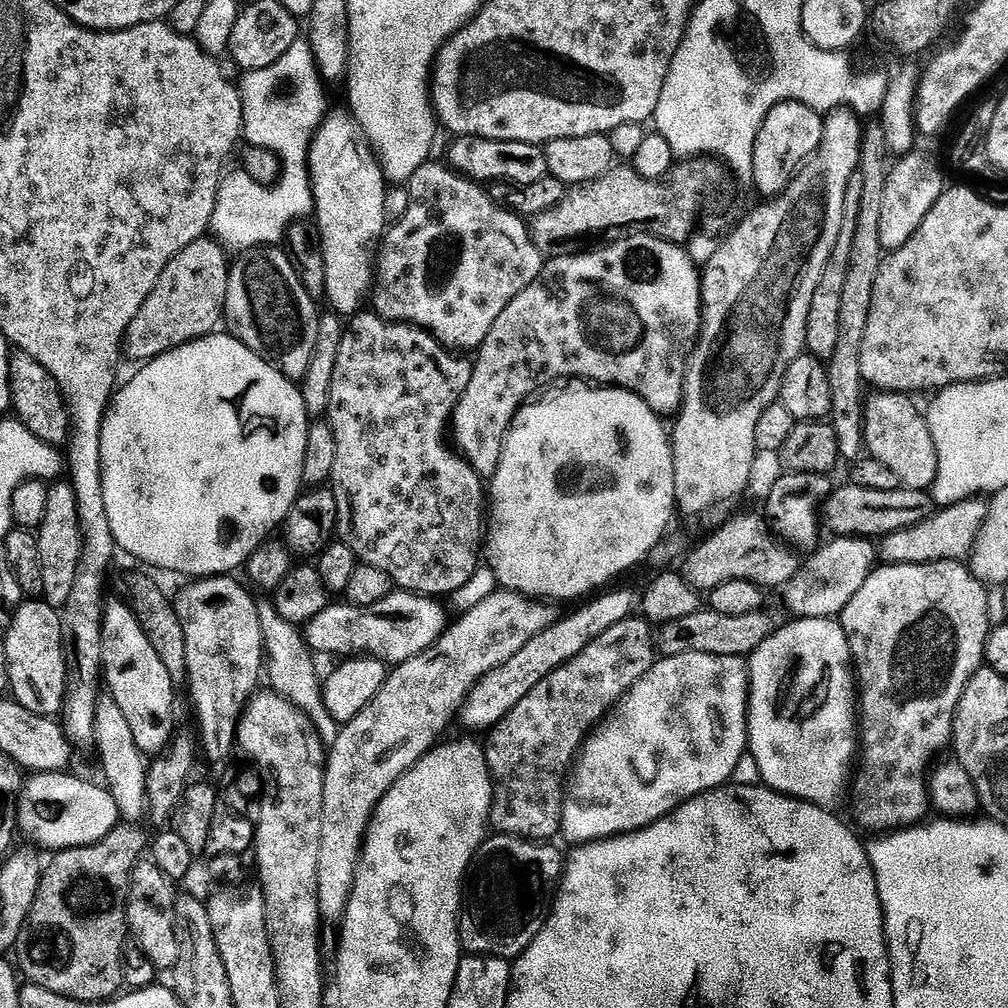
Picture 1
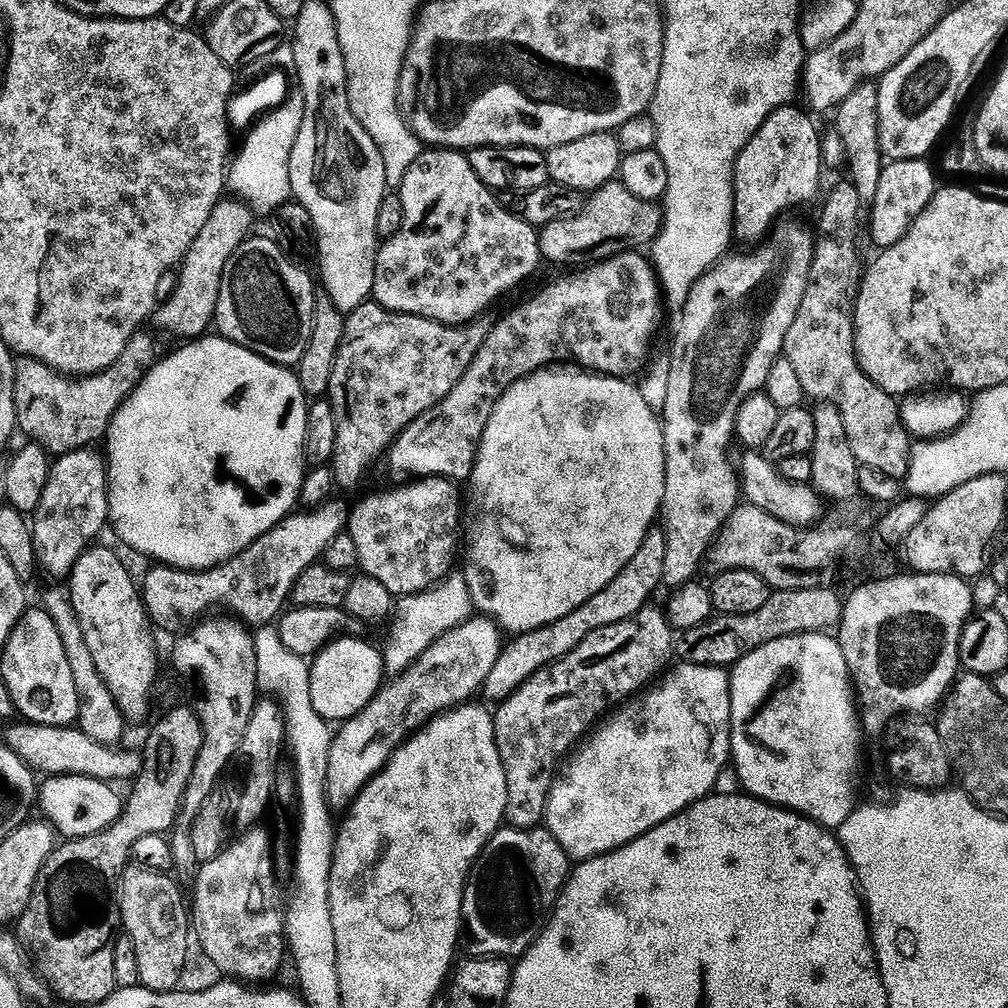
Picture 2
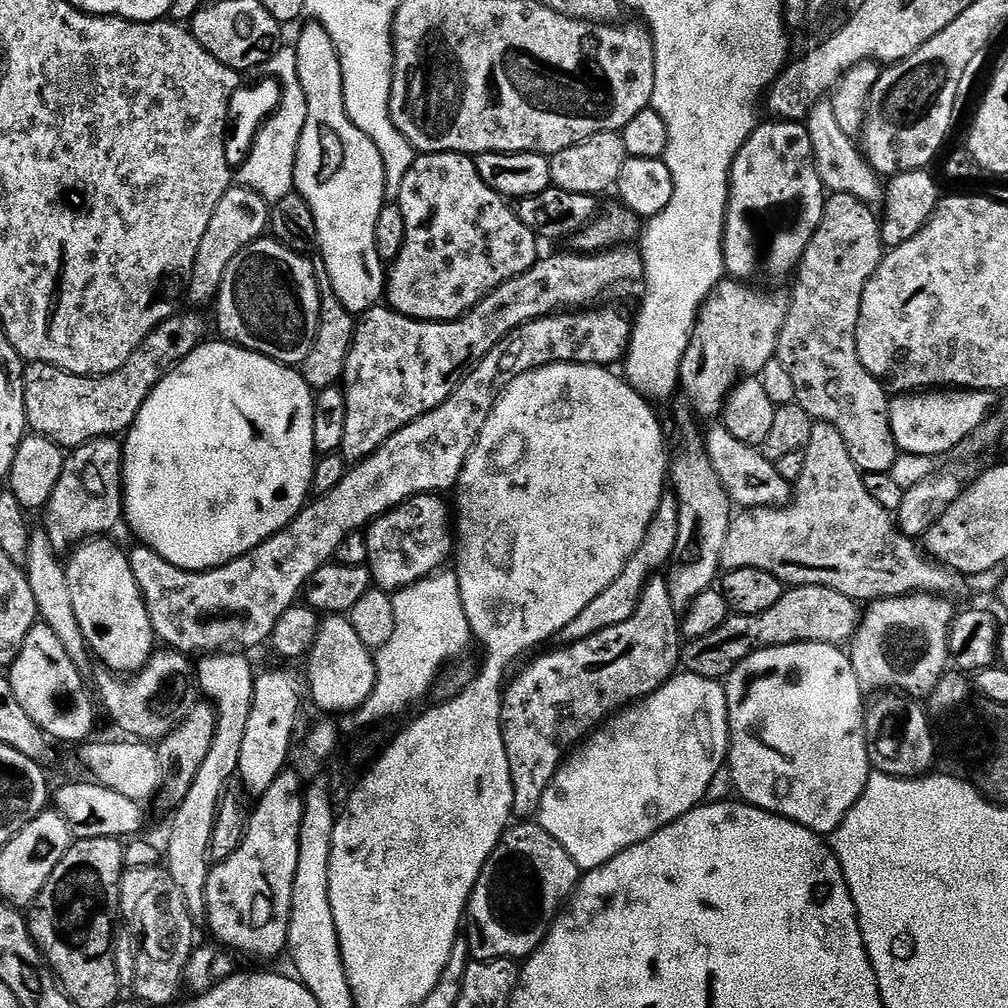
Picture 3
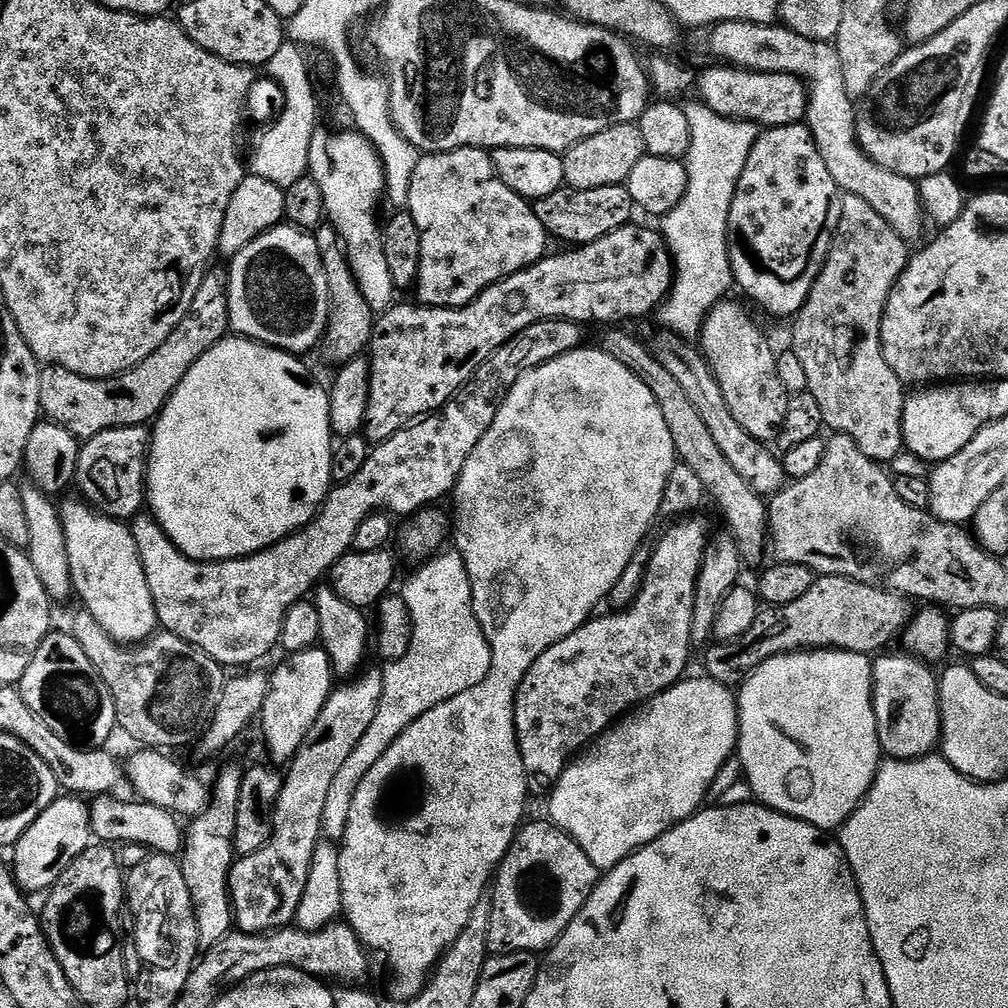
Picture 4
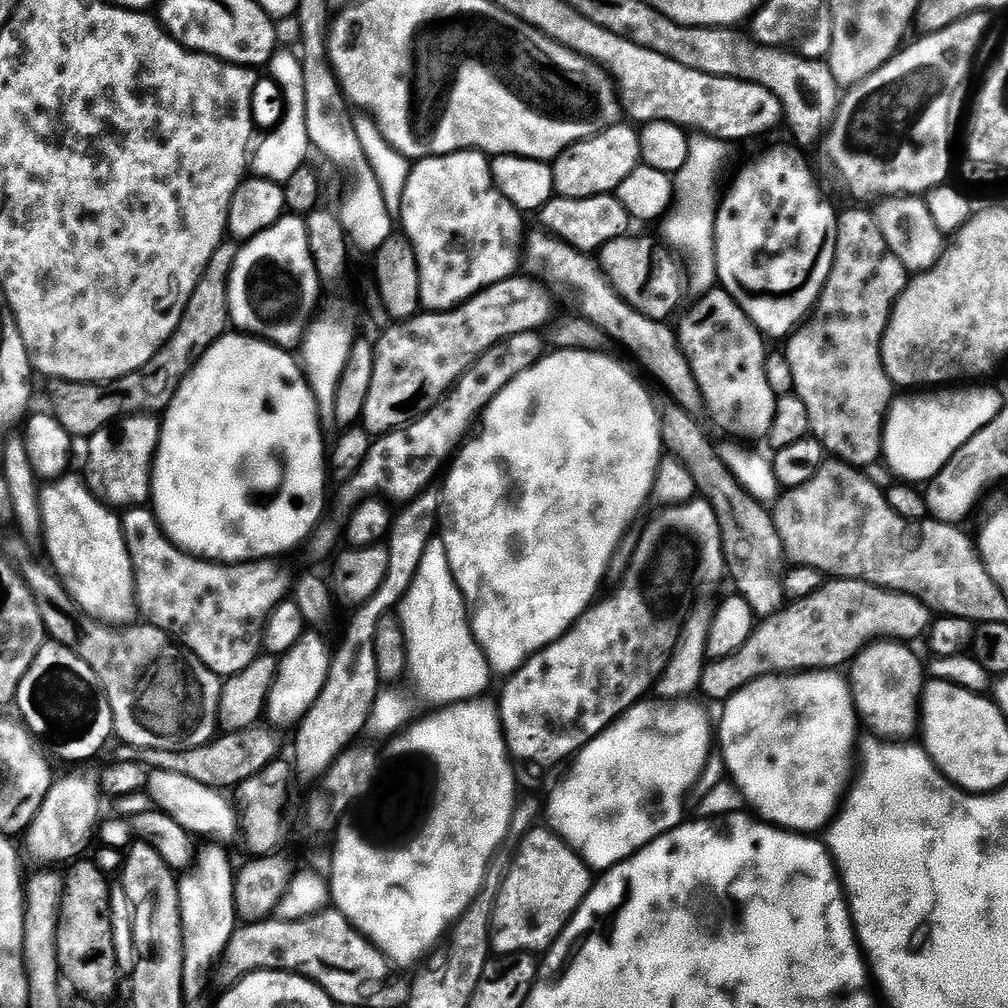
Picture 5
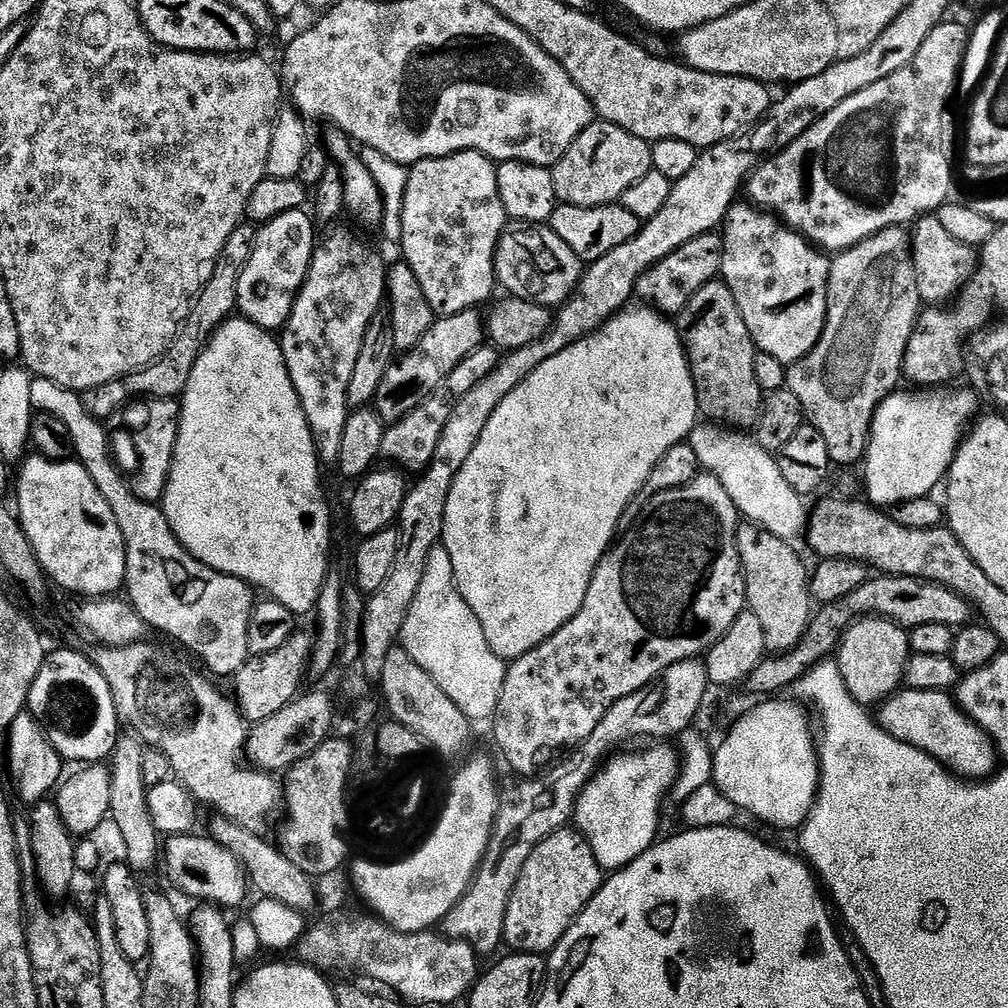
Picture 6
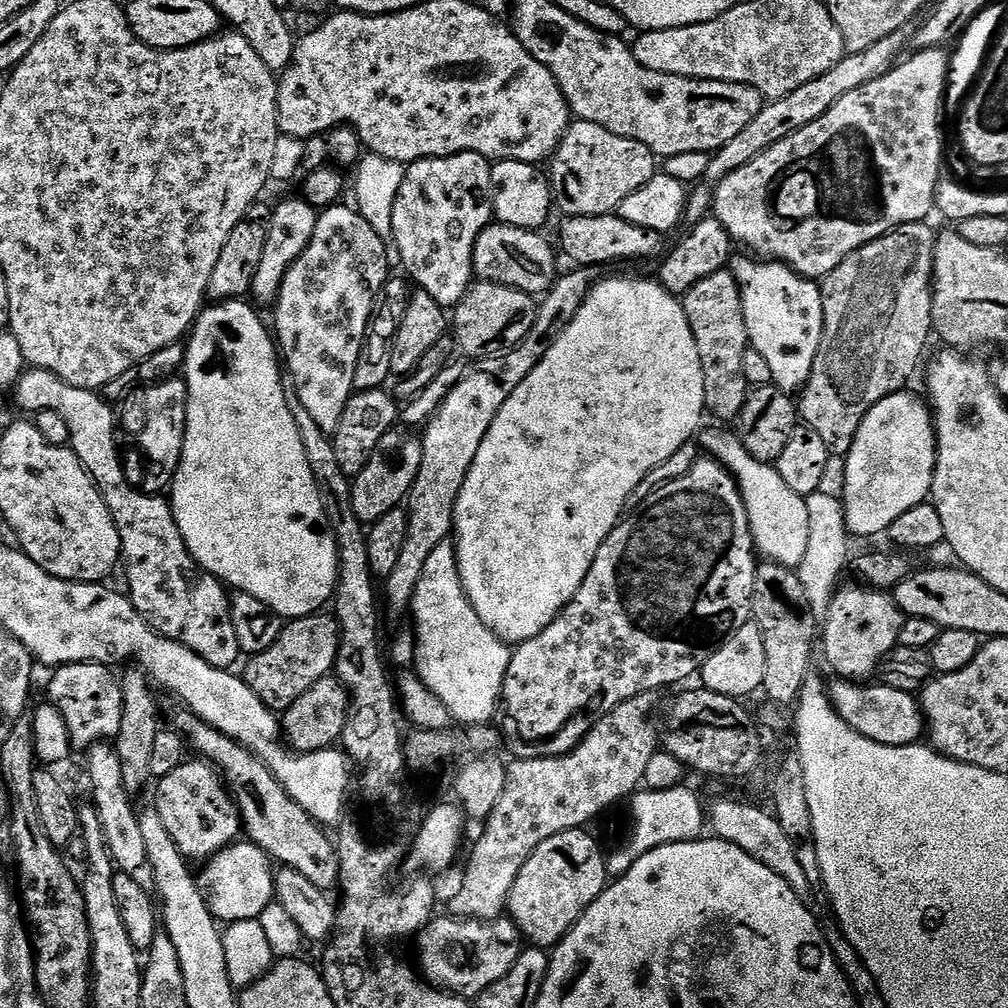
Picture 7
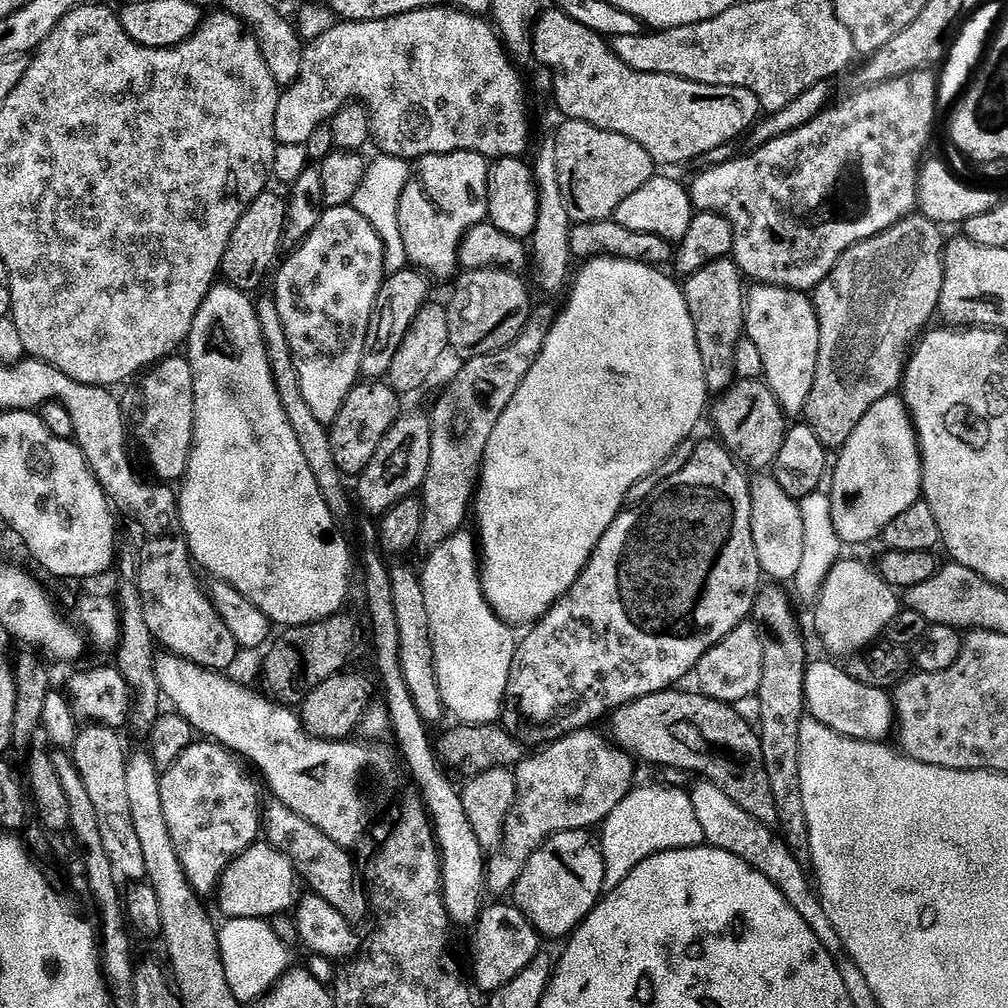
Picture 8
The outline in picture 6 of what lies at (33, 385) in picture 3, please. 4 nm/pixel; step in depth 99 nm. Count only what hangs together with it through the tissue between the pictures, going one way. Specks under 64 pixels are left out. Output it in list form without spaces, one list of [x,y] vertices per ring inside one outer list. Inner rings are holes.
[[[241,222],[234,230],[234,234],[226,238],[226,246],[222,246],[219,258],[215,264],[211,265],[206,279],[201,283],[200,293],[193,299],[188,310],[188,317],[184,319],[179,332],[176,333],[159,360],[149,364],[143,372],[131,372],[122,380],[106,382],[102,386],[90,388],[83,393],[82,399],[86,410],[90,410],[94,418],[108,422],[116,411],[117,415],[133,398],[157,396],[170,400],[183,397],[186,386],[190,382],[190,374],[194,374],[194,366],[200,355],[204,353],[204,347],[226,321],[233,319],[237,311],[240,272],[246,266],[246,262],[250,262],[250,254],[256,245],[257,231],[255,223]]]

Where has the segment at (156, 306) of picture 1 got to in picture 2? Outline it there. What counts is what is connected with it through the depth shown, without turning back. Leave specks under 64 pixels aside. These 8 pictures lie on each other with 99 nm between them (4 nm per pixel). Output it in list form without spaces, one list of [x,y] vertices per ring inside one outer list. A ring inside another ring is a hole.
[[[239,207],[228,208],[225,212],[223,210],[213,212],[202,234],[194,238],[190,250],[179,265],[180,277],[176,280],[176,289],[173,290],[172,297],[165,304],[163,301],[154,313],[154,324],[156,320],[157,326],[162,331],[169,332],[172,336],[184,336],[180,338],[200,338],[213,327],[226,262],[230,262],[230,258],[244,243],[249,235],[248,227],[252,224],[251,218],[248,217],[249,209]]]

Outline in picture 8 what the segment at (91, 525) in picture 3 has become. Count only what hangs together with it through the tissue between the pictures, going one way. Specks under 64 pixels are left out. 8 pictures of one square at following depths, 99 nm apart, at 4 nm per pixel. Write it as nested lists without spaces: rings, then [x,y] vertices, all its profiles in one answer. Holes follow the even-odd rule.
[[[173,354],[147,369],[144,378],[144,413],[140,416],[140,440],[152,463],[152,472],[156,475],[153,477],[160,482],[183,481],[184,474],[188,471],[188,459],[192,453],[192,439],[196,429],[192,367],[183,355]]]

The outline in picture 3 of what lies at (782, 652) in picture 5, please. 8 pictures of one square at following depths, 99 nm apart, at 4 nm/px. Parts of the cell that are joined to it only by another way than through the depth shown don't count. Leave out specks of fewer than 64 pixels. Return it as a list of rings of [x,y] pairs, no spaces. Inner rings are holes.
[[[792,586],[785,591],[784,597],[776,606],[770,606],[760,616],[729,615],[728,620],[712,634],[706,634],[697,640],[689,640],[682,648],[683,671],[693,672],[702,678],[723,681],[731,674],[747,656],[754,654],[759,648],[773,648],[787,644],[835,644],[844,646],[851,641],[859,628],[862,612],[859,612],[857,601],[846,598],[846,594],[838,594],[838,590],[830,590],[826,586]]]

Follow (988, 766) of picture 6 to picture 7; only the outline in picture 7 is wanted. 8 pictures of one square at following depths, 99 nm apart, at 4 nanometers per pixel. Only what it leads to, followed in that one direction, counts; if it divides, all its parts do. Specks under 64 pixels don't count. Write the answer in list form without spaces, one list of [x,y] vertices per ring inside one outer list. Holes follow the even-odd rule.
[[[836,680],[828,688],[829,700],[836,713],[863,737],[880,745],[904,746],[917,743],[924,734],[926,725],[919,701],[913,693],[896,690],[883,684],[859,684],[853,681]]]

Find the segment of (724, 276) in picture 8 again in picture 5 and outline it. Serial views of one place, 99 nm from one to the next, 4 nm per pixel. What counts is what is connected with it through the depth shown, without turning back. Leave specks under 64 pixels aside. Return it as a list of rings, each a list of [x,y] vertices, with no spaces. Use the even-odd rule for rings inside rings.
[[[714,287],[695,299],[687,305],[688,313],[686,308],[679,317],[678,337],[686,362],[699,379],[703,411],[729,437],[763,441],[774,424],[778,399],[766,378],[766,337],[723,288]]]

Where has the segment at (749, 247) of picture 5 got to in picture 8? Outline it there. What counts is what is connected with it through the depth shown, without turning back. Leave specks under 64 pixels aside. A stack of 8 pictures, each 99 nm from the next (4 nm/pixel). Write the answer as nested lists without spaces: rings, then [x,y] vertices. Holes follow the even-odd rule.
[[[756,286],[753,289],[753,292],[751,289],[746,296],[747,339],[752,340],[754,346],[758,346],[758,351],[762,354],[763,379],[766,381],[769,390],[776,396],[785,416],[788,418],[799,417],[808,405],[816,377],[816,367],[818,366],[820,327],[816,317],[816,307],[813,306],[811,299],[805,293],[793,292],[791,288]]]

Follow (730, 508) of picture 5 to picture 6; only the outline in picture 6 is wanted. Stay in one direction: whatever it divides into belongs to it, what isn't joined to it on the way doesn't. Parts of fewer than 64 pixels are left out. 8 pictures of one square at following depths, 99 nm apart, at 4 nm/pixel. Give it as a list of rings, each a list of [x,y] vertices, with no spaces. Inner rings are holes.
[[[744,522],[736,530],[738,558],[744,571],[747,594],[747,611],[758,618],[762,625],[762,634],[766,634],[766,646],[772,654],[783,654],[800,645],[800,640],[808,630],[808,625],[814,615],[814,601],[810,587],[810,568],[804,565],[804,560],[795,552],[789,541],[768,533],[758,525]]]

